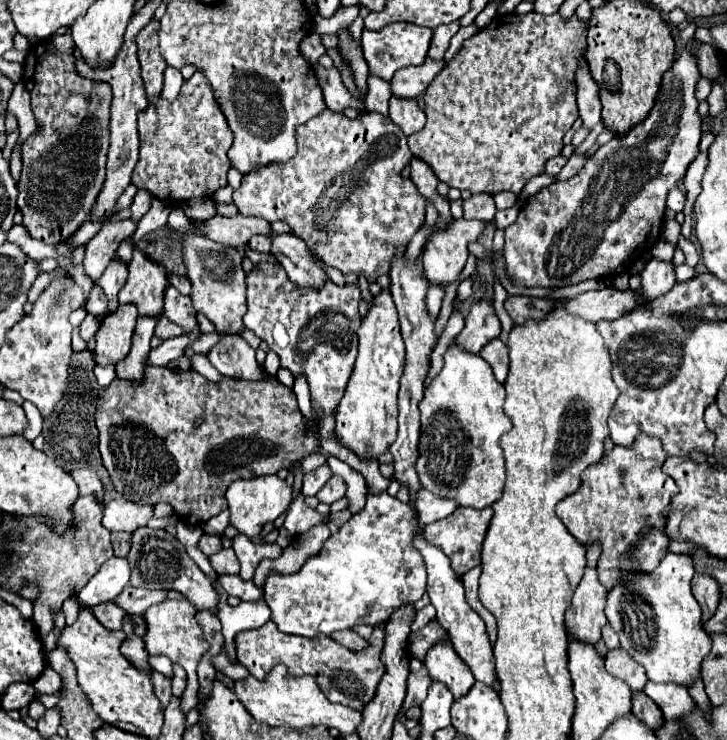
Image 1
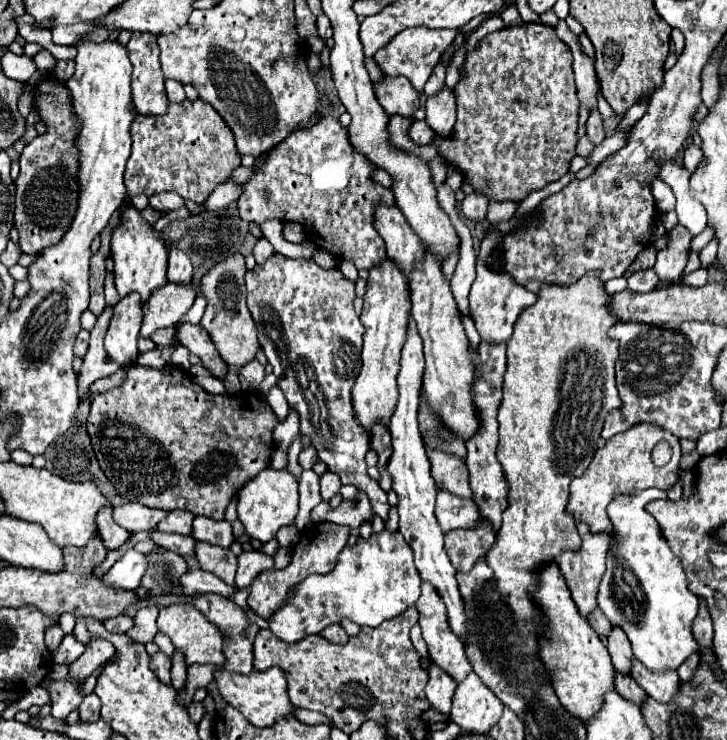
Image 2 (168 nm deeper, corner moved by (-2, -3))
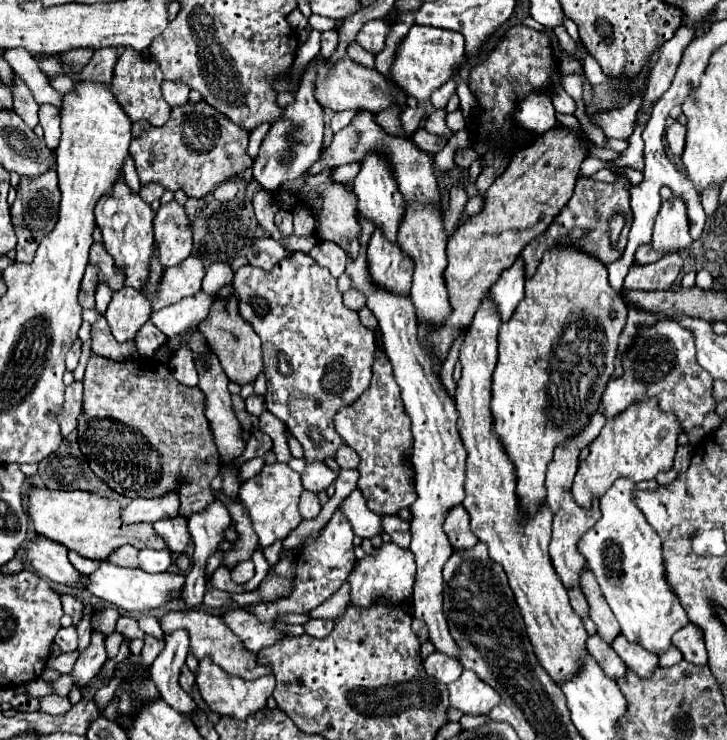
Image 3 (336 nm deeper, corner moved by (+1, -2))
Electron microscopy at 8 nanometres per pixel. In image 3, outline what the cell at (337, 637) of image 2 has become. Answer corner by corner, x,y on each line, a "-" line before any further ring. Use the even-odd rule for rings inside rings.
322,618
308,620
304,624
304,632
314,638
326,638
332,632
332,628
334,628
334,620
322,620

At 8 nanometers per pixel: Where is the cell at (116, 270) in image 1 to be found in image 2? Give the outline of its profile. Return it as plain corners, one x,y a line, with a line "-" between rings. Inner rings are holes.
107,307
99,317
97,323
91,331
91,343
89,343
89,351
83,357
83,367
79,371
79,397
87,397
89,395
89,387
101,379
101,377
109,377
113,375
117,369
121,369
121,365
115,365
115,361
111,361
107,357
103,339
105,333
109,329
109,321
113,315
113,307

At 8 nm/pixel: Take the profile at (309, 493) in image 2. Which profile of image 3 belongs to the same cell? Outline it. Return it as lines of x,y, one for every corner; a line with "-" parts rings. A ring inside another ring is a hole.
304,490
302,496
300,496
300,514
302,514
302,518
306,518
306,520
316,518
318,512
320,512
320,500
318,500
316,492

